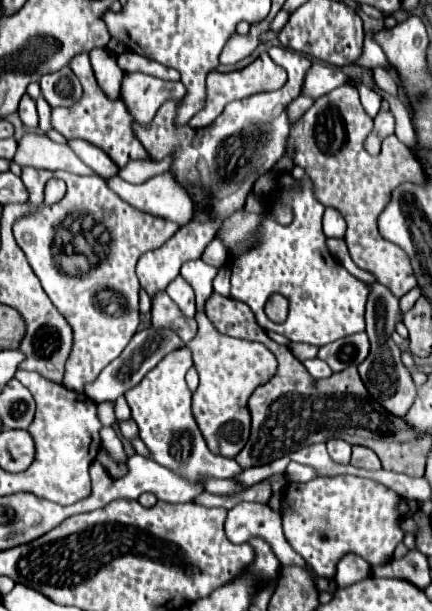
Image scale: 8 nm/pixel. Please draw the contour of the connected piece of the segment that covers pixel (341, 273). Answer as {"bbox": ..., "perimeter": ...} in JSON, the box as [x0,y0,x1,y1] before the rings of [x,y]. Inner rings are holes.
{"bbox":[231,179,371,345],"perimeter":[[[309,179],[297,181],[293,187],[283,189],[283,205],[287,205],[293,211],[293,223],[289,227],[283,227],[275,221],[273,211],[263,211],[261,227],[259,227],[259,241],[232,261],[231,269],[231,295],[233,299],[239,299],[251,307],[251,311],[257,317],[257,323],[263,329],[271,329],[275,333],[285,335],[293,343],[309,343],[309,345],[327,345],[341,337],[353,335],[357,331],[365,329],[365,305],[371,289],[355,279],[327,249],[327,237],[321,229],[321,217],[323,217],[323,203],[315,197],[315,185]],[[273,293],[281,293],[289,301],[289,315],[287,321],[277,325],[269,321],[265,315],[265,303]]]}

